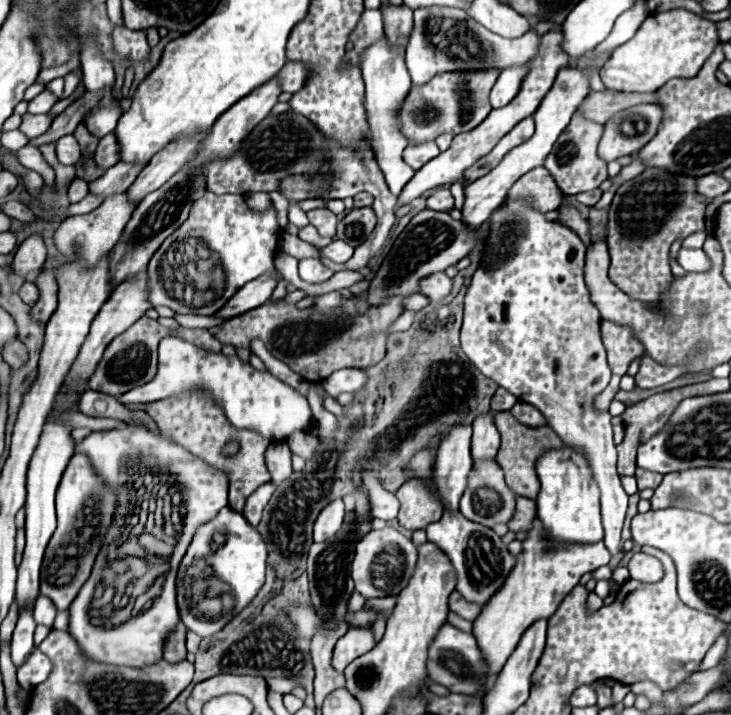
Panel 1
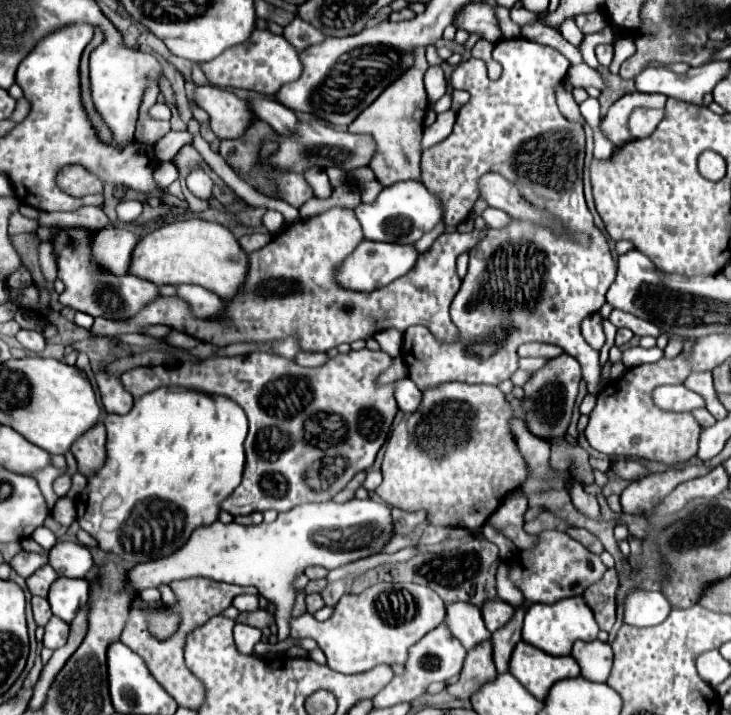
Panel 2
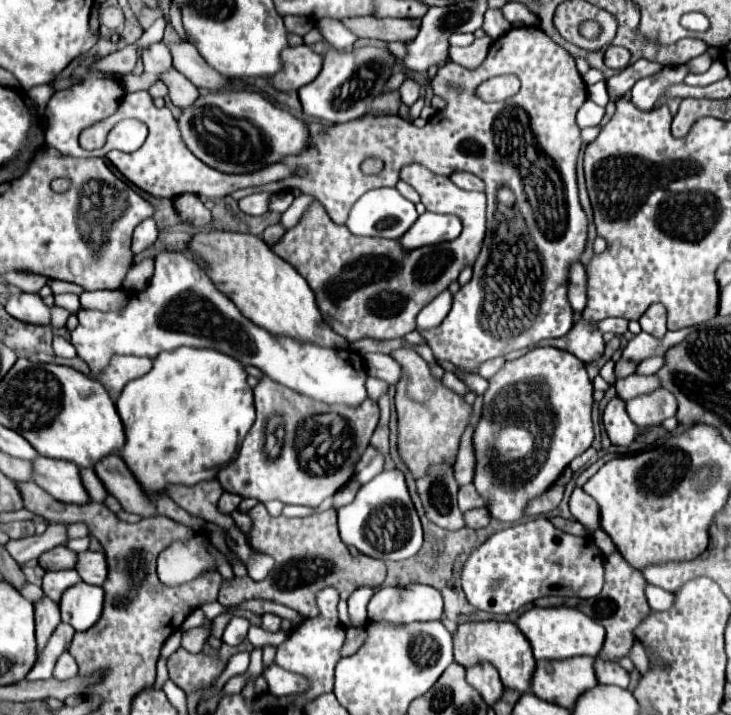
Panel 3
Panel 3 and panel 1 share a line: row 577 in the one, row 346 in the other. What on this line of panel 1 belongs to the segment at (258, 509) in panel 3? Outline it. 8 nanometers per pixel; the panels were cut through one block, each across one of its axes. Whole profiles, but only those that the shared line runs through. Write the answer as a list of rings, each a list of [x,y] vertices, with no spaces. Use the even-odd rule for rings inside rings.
[[[426,208],[418,212],[396,238],[392,252],[388,252],[376,276],[370,280],[370,288],[362,294],[342,296],[342,304],[332,310],[332,314],[320,314],[314,308],[296,308],[296,304],[288,304],[282,298],[210,328],[210,334],[222,344],[232,346],[248,346],[250,338],[262,338],[278,360],[286,362],[296,374],[310,382],[320,382],[342,368],[374,366],[386,354],[388,328],[404,312],[404,300],[412,294],[420,294],[420,282],[424,278],[444,272],[468,256],[480,238],[482,228],[472,230],[448,212]]]

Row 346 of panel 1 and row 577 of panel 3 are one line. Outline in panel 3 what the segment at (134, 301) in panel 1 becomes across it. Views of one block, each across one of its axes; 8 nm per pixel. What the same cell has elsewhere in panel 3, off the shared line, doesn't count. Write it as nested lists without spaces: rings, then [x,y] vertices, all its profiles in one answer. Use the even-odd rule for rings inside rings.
[[[80,552],[78,554],[78,566],[76,566],[80,578],[88,584],[94,586],[102,586],[102,582],[106,580],[106,556],[102,552]]]

